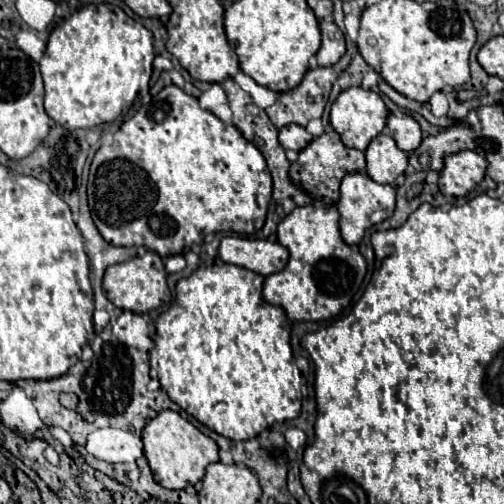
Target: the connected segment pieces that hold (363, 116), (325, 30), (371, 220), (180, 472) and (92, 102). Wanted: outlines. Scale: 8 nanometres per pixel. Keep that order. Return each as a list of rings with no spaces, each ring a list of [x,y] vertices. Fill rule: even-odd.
[[[360,87],[344,89],[330,109],[330,123],[332,123],[334,131],[340,135],[342,143],[346,147],[354,147],[354,149],[362,149],[362,151],[368,147],[368,143],[376,135],[380,135],[380,131],[384,129],[386,117],[388,117],[388,109],[386,109],[382,97],[374,91],[364,91]]]
[[[320,21],[320,31],[322,31],[322,45],[316,53],[316,61],[322,67],[330,67],[346,51],[344,33],[338,29],[334,21]]]
[[[348,173],[342,179],[340,185],[340,201],[338,201],[338,211],[340,211],[340,233],[342,239],[348,245],[356,245],[360,243],[360,239],[364,237],[364,231],[370,229],[372,225],[388,219],[394,211],[394,203],[396,203],[396,189],[392,185],[380,185],[376,181],[372,181],[366,173]]]
[[[160,411],[150,419],[142,431],[142,443],[154,481],[166,489],[186,489],[188,485],[196,485],[204,477],[206,467],[220,459],[218,445],[176,411]]]
[[[110,3],[82,6],[50,33],[46,51],[38,63],[46,91],[44,109],[60,127],[66,129],[90,129],[114,121],[134,103],[142,79],[150,77],[152,73],[154,57],[152,33],[128,17],[120,7]]]

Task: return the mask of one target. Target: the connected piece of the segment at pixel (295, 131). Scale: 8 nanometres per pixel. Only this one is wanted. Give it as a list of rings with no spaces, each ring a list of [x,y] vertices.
[[[288,125],[288,127],[280,129],[278,139],[280,139],[280,145],[284,149],[302,151],[312,141],[312,135],[304,127],[300,127],[300,125]]]

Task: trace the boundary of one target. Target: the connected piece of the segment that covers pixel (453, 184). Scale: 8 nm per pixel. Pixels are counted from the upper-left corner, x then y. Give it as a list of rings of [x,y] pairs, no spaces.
[[[458,151],[444,155],[438,187],[442,195],[466,197],[486,175],[486,163],[474,151]]]

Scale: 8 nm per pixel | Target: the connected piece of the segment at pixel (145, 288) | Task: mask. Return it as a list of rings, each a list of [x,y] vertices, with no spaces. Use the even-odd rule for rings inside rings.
[[[148,251],[144,257],[134,257],[126,263],[118,263],[106,269],[104,273],[104,281],[102,287],[106,291],[106,297],[124,311],[132,311],[132,313],[148,313],[152,309],[158,309],[160,305],[170,303],[170,289],[166,285],[166,269],[164,269],[164,261],[160,259],[160,255],[156,255],[154,251]]]

